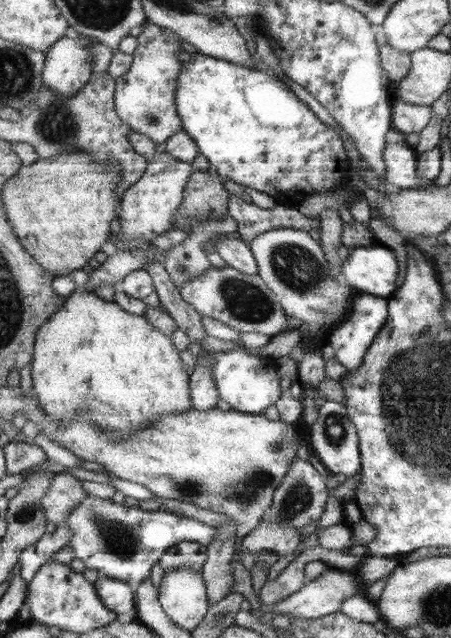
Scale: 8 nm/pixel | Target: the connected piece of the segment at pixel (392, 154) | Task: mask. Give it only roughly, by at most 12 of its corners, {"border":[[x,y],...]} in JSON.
{"border":[[386,143],[384,180],[401,189],[425,187],[419,155],[403,143]]}

